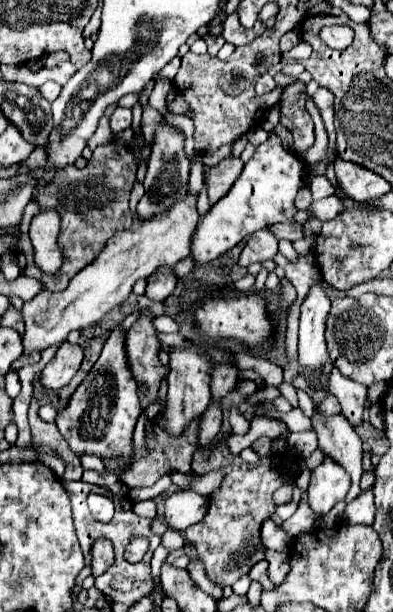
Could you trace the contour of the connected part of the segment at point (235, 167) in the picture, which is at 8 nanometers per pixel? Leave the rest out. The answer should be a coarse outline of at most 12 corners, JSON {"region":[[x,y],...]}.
{"region":[[239,157],[205,167],[209,201],[217,203],[243,171]]}

